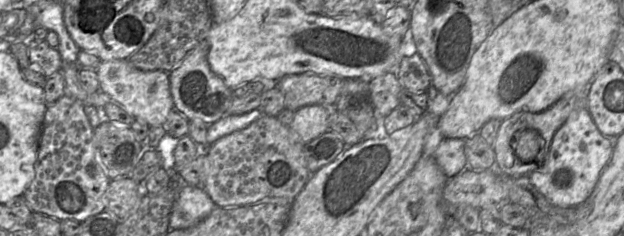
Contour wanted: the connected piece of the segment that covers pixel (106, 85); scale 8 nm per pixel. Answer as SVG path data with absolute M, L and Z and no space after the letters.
M128 59L102 61L97 68L100 90L120 105L135 120L152 126L165 126L174 109L170 91L169 73L161 70L142 71L134 67Z

